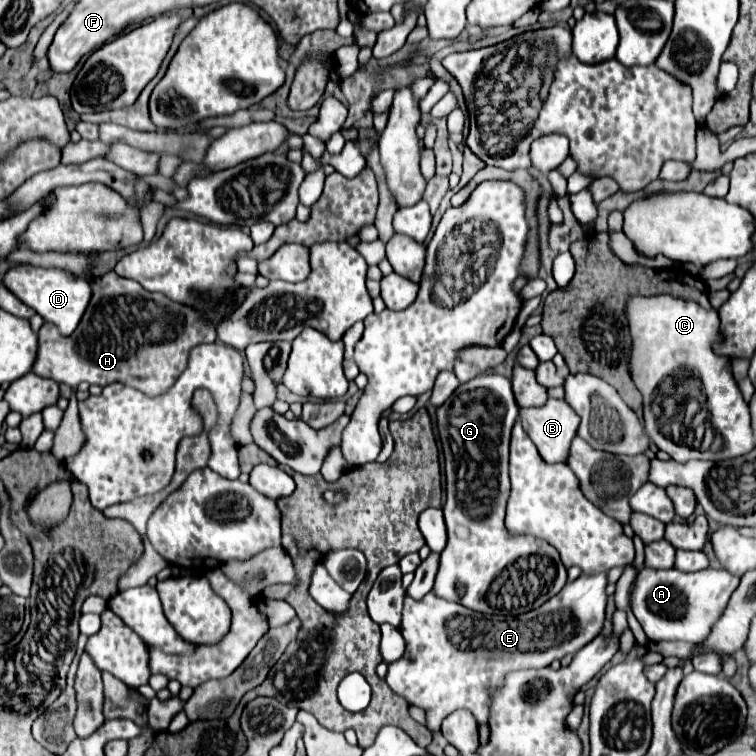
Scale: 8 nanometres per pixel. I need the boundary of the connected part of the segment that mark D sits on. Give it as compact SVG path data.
M30 264L10 268L8 274L4 276L4 286L24 304L34 308L46 322L56 324L64 336L70 336L78 328L92 298L90 282L62 268L40 268Z

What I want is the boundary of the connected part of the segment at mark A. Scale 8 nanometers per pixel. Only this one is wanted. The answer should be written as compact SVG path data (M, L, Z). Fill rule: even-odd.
M642 568L638 574L638 584L632 594L632 612L646 632L648 640L682 640L700 644L708 638L712 626L724 612L728 598L736 590L740 578L728 570L706 568L700 572L680 572L672 570L652 570Z

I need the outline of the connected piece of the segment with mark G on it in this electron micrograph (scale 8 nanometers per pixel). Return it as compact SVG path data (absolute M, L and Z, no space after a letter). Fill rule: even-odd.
M482 374L472 382L460 384L458 390L438 408L438 430L446 460L446 504L442 512L448 528L448 544L440 554L434 592L440 598L454 600L482 614L514 614L520 610L534 610L556 596L566 584L566 568L554 546L534 536L510 534L504 526L504 510L510 494L508 444L518 412L520 408L516 406L512 384L506 376L500 374ZM500 574L502 598L496 584Z

